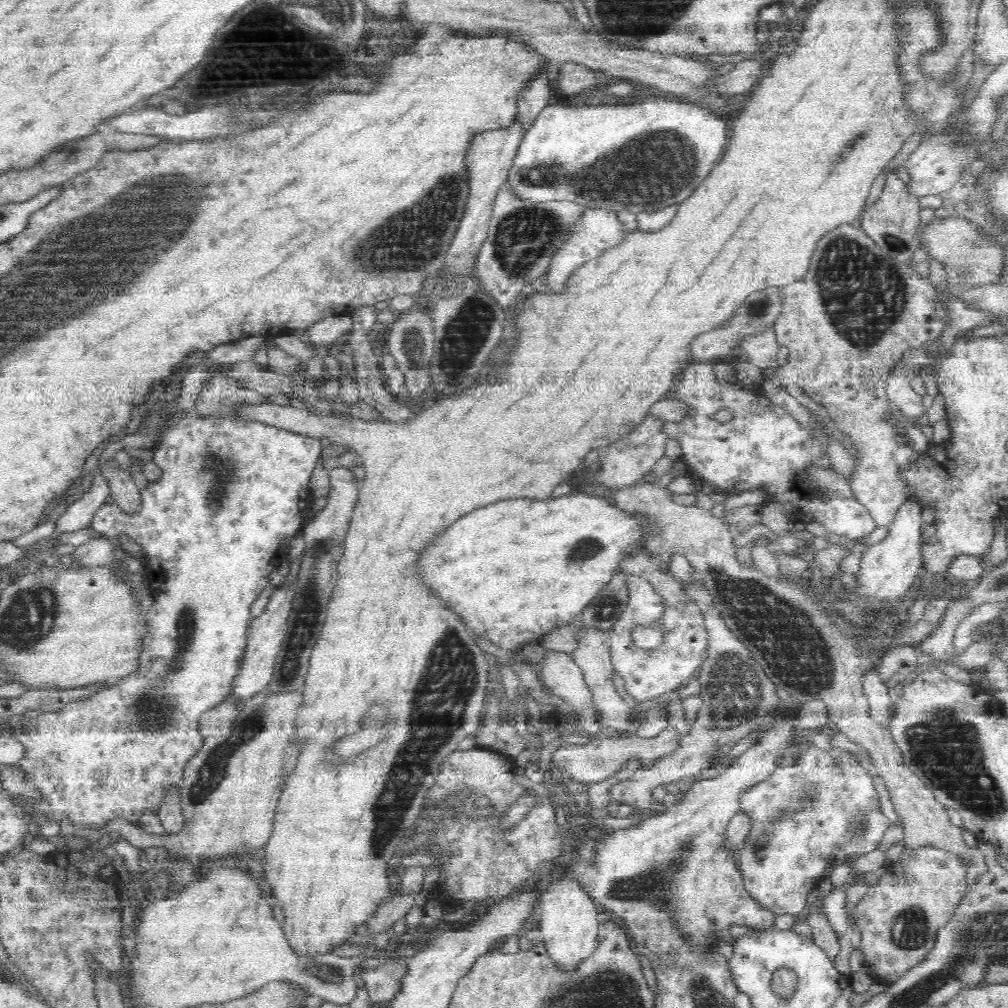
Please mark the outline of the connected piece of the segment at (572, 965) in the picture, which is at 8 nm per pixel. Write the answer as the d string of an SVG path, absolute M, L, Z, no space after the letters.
M556 882L543 896L542 904L538 908L541 918L537 926L542 934L544 952L557 973L573 974L580 969L580 965L596 952L599 945L596 915L599 909L593 900L584 894L573 882Z

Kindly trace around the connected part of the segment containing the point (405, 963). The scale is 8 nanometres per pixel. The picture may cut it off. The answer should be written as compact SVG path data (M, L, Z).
M390 960L378 967L364 970L358 977L361 985L368 989L370 1000L392 1001L402 990L402 980L408 976L409 960Z

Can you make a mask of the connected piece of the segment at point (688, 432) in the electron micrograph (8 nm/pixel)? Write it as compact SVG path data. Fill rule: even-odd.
M708 361L686 363L673 380L670 390L663 396L663 400L679 404L683 411L676 421L678 433L674 440L678 442L683 461L685 476L698 482L710 482L720 495L739 495L743 492L760 492L762 503L760 510L772 506L787 520L804 522L818 522L830 534L844 536L850 540L861 539L872 534L877 524L870 513L854 497L842 495L837 490L826 490L810 479L810 470L817 461L825 458L825 448L822 446L820 433L814 425L800 423L792 411L772 402L758 388L745 385L738 381L720 383L716 380L715 372ZM720 410L730 412L730 420L716 420L714 416Z

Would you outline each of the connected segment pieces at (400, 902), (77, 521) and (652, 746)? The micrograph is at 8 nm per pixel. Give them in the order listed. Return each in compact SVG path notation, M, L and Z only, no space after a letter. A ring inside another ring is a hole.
M412 892L412 894L394 895L384 900L379 906L376 916L368 922L368 928L372 930L372 934L388 932L394 928L398 920L404 918L408 910L416 905L414 896L416 894Z
M96 471L89 492L79 494L66 511L56 520L56 532L78 531L87 528L93 512L111 495L108 477Z
M668 724L657 736L646 738L646 740L632 733L631 736L622 739L596 740L591 738L591 741L586 742L586 744L567 744L555 750L551 762L552 767L565 770L568 779L589 784L614 775L625 766L627 761L632 759L638 759L638 762L643 766L651 765L660 756L666 756L668 752L672 752L676 748L676 742L678 742L676 729L674 730L674 726Z

